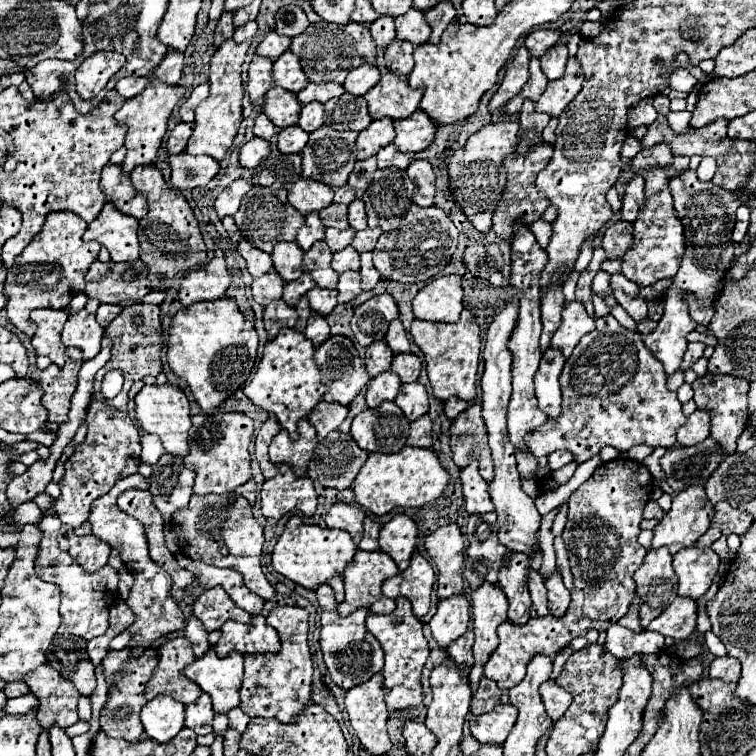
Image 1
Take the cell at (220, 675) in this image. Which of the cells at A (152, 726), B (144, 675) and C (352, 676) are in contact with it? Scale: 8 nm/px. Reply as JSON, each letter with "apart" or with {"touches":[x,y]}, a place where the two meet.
{"A":"apart","B":"apart","C":"apart"}

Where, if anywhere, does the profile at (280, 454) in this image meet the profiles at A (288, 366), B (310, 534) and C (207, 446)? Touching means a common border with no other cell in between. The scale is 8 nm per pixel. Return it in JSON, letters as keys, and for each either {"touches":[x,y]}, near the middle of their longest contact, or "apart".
{"A":{"touches":[296,429]},"B":"apart","C":"apart"}

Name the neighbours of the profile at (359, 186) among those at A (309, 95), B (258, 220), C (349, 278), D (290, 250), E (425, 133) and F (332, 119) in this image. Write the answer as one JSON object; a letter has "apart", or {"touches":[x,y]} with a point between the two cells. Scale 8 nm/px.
{"A":"apart","B":"apart","C":"apart","D":"apart","E":"apart","F":"apart"}

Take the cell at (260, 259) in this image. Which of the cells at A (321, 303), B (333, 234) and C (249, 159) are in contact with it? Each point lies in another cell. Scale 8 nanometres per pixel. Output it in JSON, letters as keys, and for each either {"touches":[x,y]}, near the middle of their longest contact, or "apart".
{"A":"apart","B":"apart","C":"apart"}

